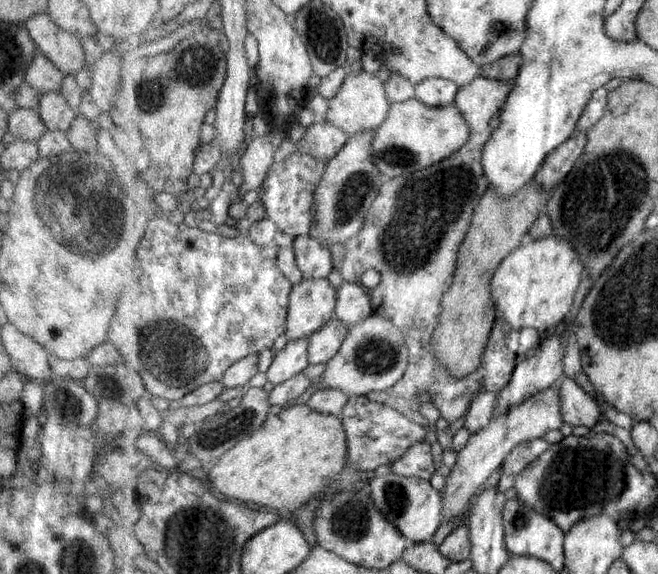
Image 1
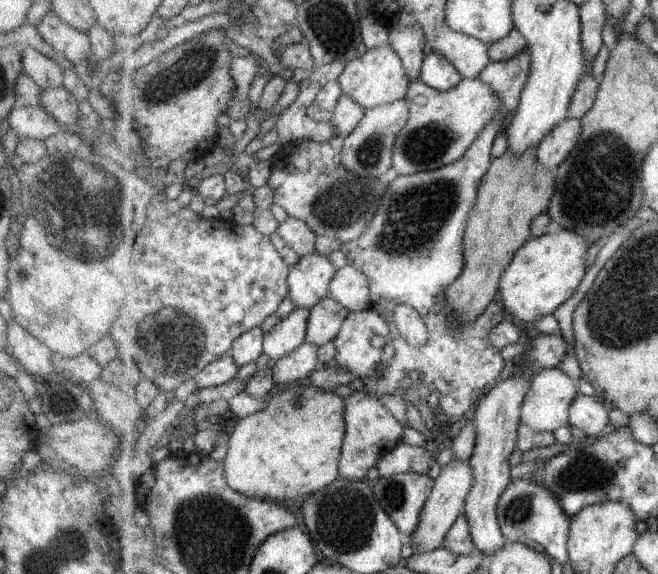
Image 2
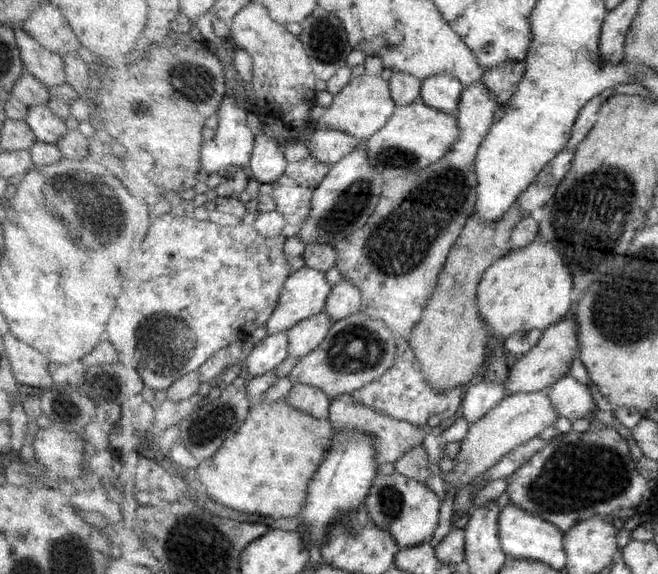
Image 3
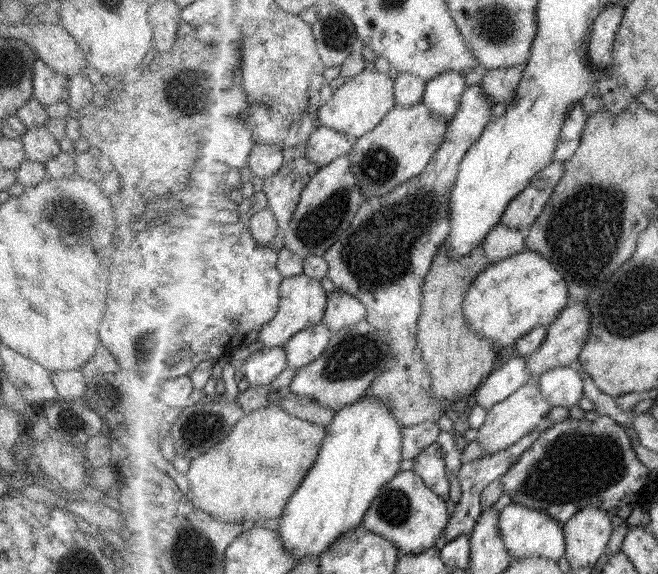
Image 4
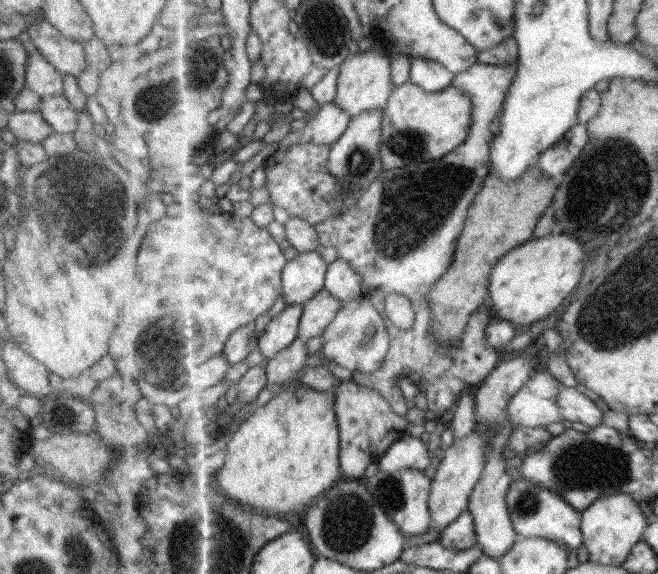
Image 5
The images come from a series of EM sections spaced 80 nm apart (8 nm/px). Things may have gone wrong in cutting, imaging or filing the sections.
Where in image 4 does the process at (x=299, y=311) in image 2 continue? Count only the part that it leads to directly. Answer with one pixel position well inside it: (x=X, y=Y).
(x=261, y=368)

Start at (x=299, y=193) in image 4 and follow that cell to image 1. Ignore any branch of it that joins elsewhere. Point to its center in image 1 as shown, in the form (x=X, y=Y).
(x=290, y=193)

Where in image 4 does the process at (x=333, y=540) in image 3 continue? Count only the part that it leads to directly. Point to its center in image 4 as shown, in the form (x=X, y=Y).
(x=361, y=562)

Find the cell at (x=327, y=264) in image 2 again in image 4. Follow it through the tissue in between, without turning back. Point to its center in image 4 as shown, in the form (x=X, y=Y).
(x=303, y=303)

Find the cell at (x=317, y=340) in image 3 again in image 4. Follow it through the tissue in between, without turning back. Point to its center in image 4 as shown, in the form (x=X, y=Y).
(x=311, y=343)

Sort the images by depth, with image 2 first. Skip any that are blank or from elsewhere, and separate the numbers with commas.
2, 5, 1, 3, 4

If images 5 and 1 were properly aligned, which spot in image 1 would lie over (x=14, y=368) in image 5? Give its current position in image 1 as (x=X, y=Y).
(x=16, y=347)

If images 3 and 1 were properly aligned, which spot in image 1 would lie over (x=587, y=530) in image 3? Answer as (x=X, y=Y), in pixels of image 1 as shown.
(x=585, y=533)

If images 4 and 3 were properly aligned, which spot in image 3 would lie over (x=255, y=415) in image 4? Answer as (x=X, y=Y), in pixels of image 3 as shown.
(x=256, y=416)

